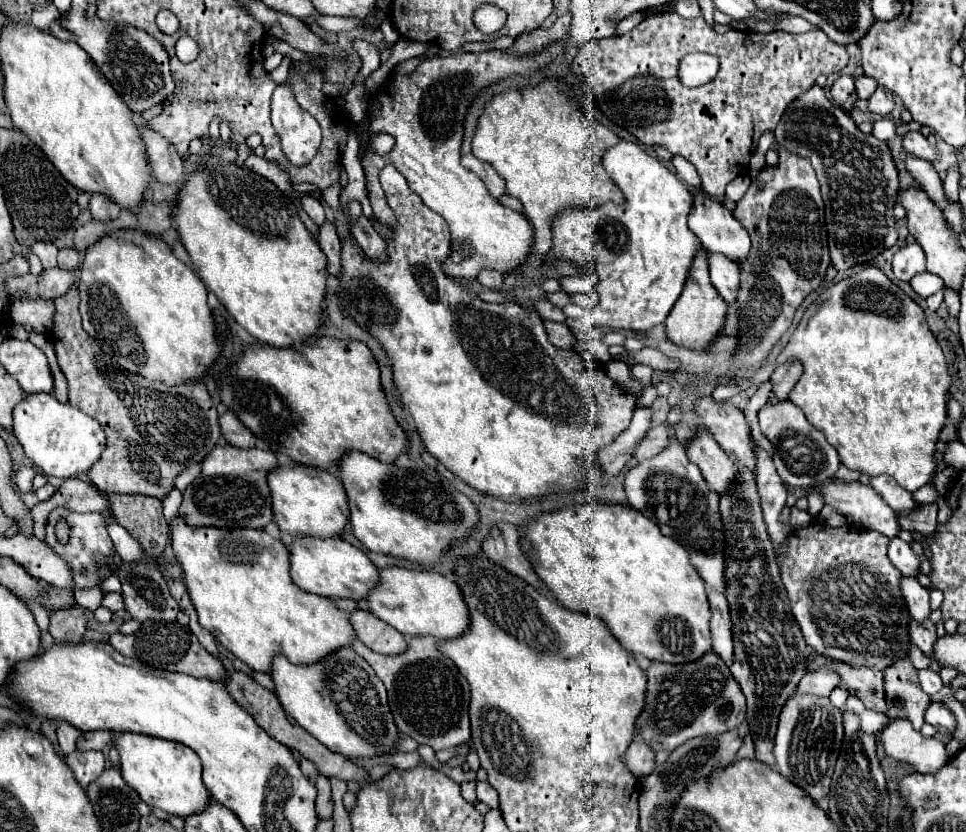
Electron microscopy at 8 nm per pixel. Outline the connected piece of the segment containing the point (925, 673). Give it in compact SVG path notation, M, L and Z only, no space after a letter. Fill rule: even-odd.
M920 669L920 671L918 671L918 679L920 679L922 689L924 689L928 695L934 695L934 693L938 693L938 691L944 687L940 675L934 673L932 669Z

